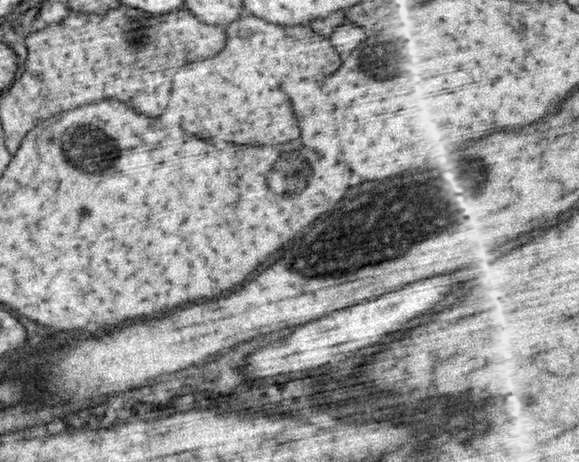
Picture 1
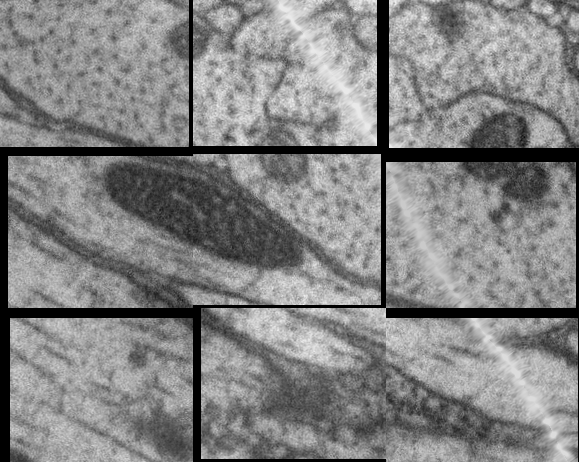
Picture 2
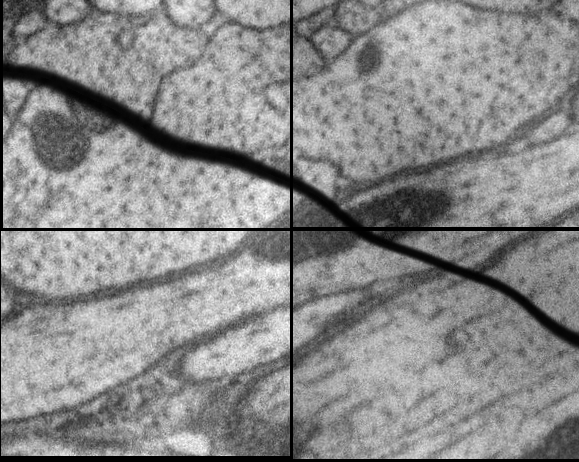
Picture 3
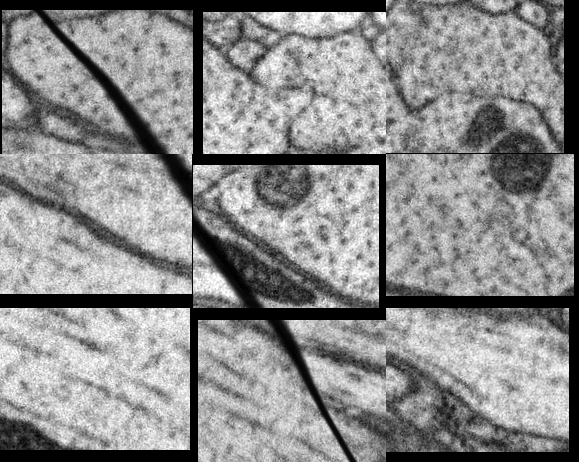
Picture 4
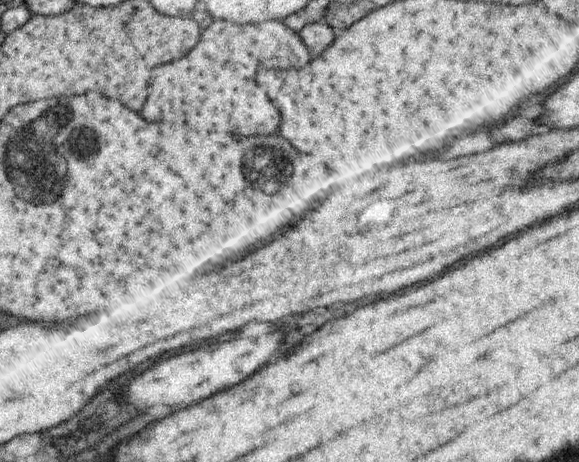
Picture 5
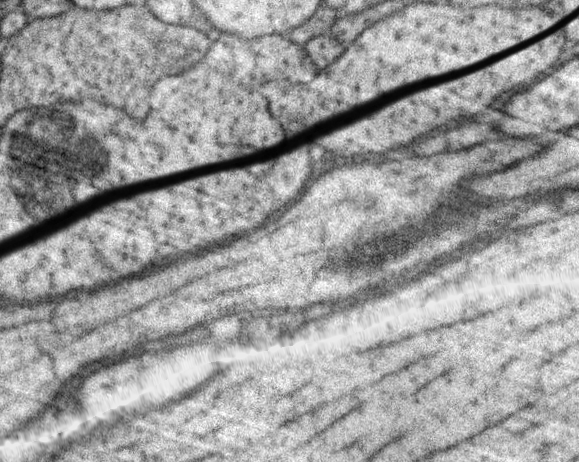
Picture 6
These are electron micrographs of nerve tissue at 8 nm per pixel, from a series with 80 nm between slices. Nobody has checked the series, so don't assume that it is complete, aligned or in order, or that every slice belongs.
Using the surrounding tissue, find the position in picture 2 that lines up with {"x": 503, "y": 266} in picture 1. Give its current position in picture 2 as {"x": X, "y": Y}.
{"x": 74, "y": 267}

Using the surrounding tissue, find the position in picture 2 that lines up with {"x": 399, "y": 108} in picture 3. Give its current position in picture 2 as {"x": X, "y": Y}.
{"x": 168, "y": 86}

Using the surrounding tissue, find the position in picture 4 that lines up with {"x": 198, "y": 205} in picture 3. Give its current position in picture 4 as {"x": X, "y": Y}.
{"x": 373, "y": 245}

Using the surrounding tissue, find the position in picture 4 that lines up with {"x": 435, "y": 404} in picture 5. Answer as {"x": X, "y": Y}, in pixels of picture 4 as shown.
{"x": 156, "y": 389}

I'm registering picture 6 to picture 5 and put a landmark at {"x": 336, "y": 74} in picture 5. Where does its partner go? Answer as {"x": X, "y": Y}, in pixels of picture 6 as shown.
{"x": 346, "y": 90}

